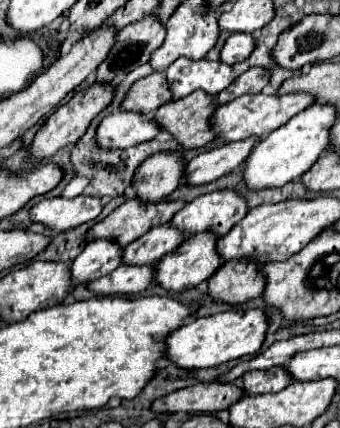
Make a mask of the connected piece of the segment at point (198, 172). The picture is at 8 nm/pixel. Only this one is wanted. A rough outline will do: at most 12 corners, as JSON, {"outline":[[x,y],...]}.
{"outline":[[258,136],[226,142],[192,158],[192,186],[234,172],[260,142]]}

